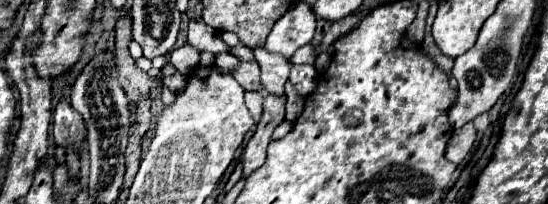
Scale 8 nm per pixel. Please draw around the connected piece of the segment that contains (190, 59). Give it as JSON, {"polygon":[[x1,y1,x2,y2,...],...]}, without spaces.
{"polygon":[[185,44,185,46,175,48,169,54,169,60,181,74,189,76,195,70,195,66,199,66,199,52,195,48,191,48,189,44]]}

